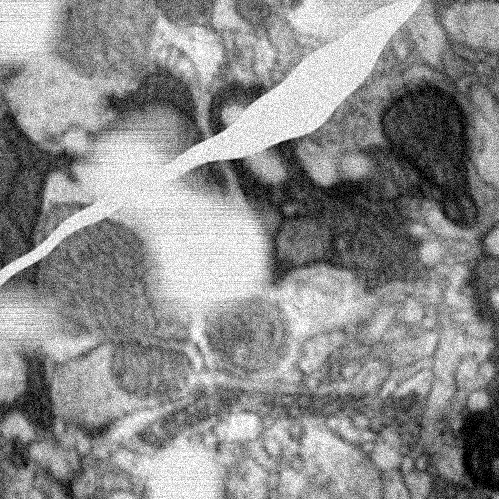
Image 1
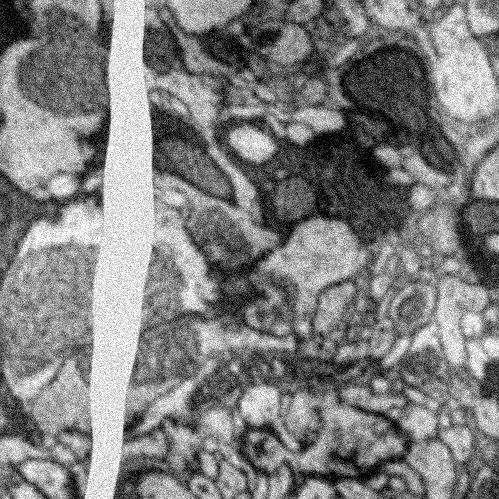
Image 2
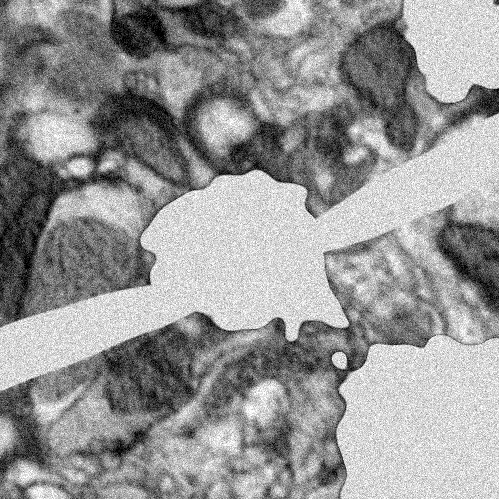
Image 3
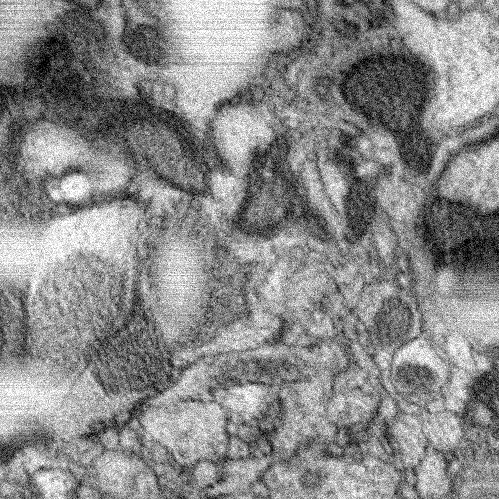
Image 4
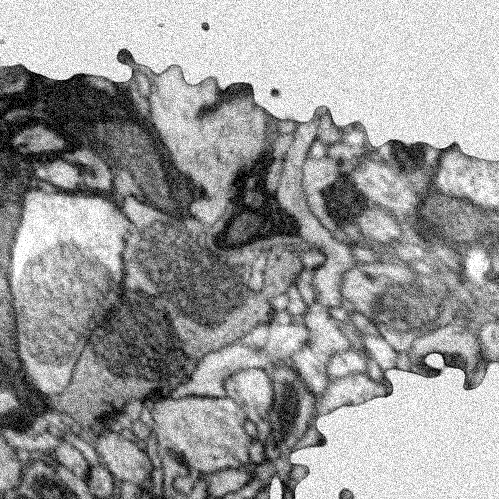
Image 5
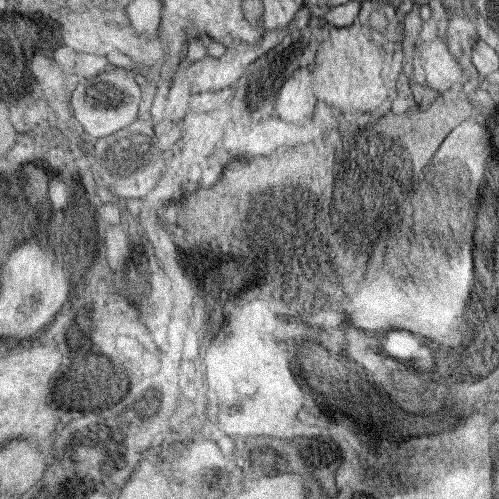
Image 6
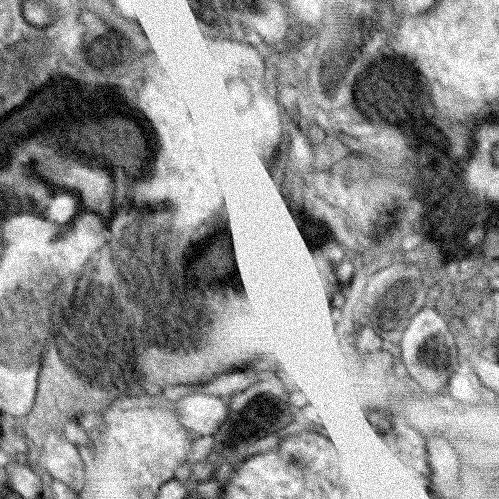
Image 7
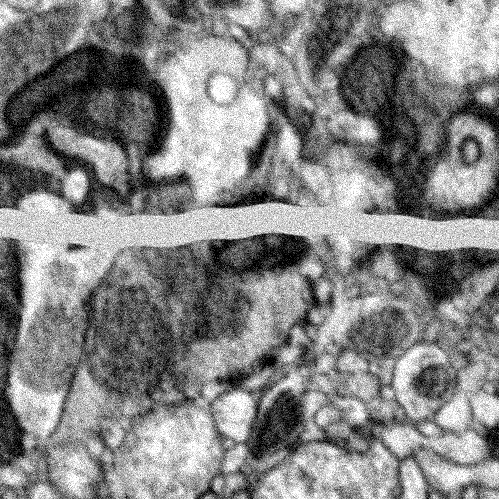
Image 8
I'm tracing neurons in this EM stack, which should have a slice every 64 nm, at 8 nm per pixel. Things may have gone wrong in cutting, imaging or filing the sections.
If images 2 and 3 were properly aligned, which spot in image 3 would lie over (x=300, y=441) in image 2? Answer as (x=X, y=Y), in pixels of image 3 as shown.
(x=324, y=429)

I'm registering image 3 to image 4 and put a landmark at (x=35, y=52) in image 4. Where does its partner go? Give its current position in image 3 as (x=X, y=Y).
(x=30, y=53)

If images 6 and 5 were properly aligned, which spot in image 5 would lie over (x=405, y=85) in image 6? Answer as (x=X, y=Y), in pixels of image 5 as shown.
(x=136, y=426)

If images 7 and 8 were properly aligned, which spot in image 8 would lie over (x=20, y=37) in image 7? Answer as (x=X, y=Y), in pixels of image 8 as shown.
(x=51, y=6)

